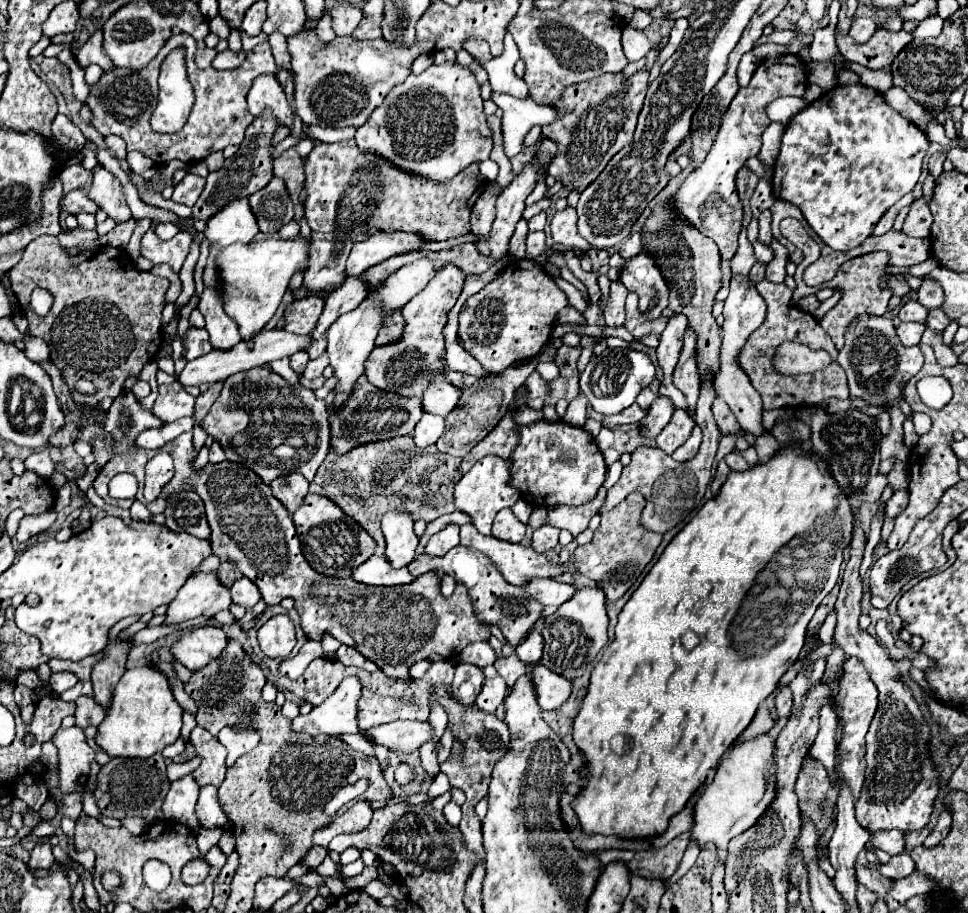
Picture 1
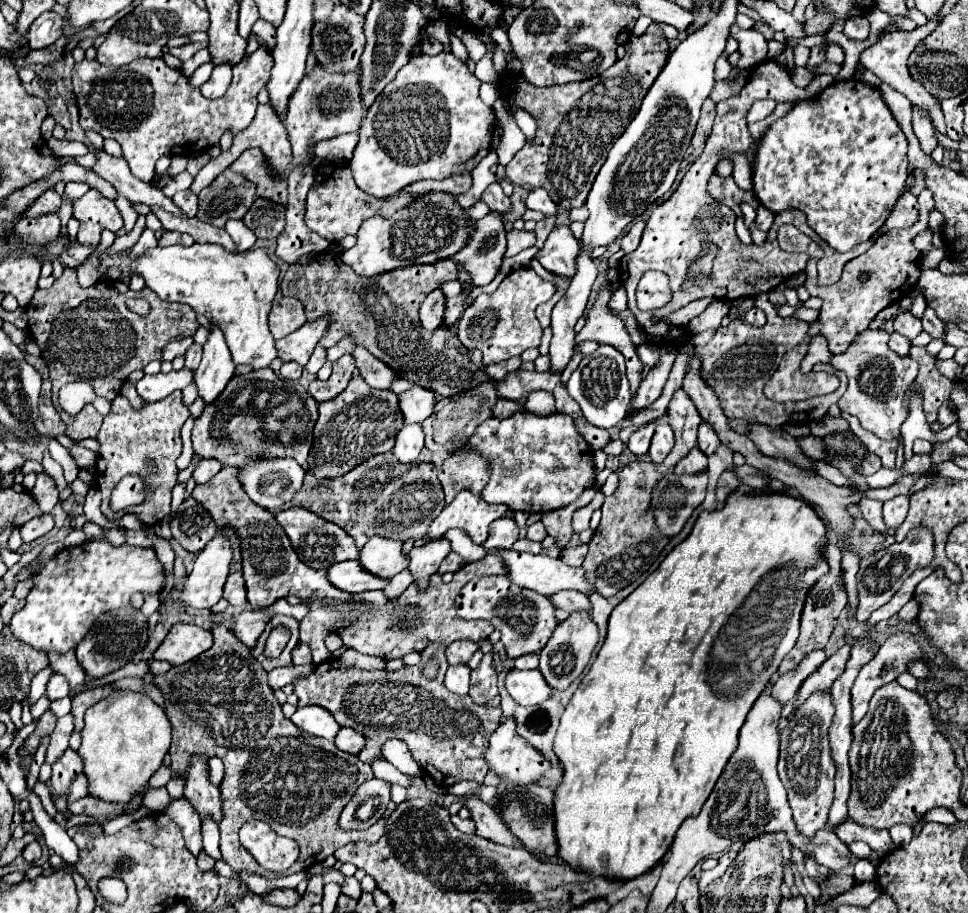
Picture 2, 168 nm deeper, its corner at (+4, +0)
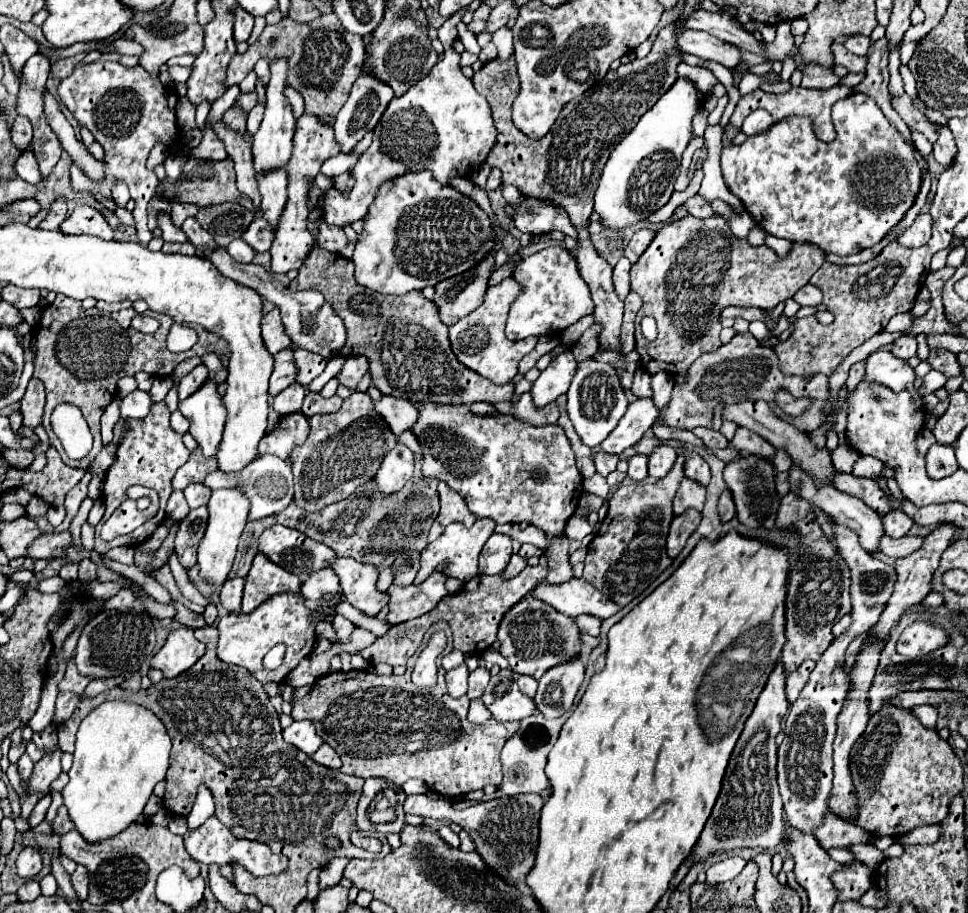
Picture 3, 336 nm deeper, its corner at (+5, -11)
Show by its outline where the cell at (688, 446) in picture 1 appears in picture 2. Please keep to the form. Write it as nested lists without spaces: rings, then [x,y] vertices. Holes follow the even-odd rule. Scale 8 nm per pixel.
[[[695,446],[677,466],[675,466],[675,474],[699,474],[707,470],[707,456],[703,456],[703,452],[699,452],[699,448]]]

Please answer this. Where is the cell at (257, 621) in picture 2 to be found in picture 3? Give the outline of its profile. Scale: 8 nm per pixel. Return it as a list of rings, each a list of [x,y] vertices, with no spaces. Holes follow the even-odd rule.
[[[280,593],[262,603],[262,607],[254,609],[252,613],[228,613],[218,623],[220,641],[218,641],[218,657],[230,665],[246,667],[260,683],[270,681],[284,681],[288,671],[294,669],[302,657],[312,653],[314,647],[314,623],[310,621],[310,611],[304,607],[302,595],[296,593]],[[284,643],[286,655],[278,669],[268,671],[262,667],[262,657],[276,645]]]

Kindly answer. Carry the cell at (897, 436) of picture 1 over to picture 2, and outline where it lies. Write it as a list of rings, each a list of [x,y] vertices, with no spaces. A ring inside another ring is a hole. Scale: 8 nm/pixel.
[[[865,330],[857,336],[857,342],[847,348],[845,354],[833,356],[831,366],[847,374],[849,386],[839,400],[839,408],[851,416],[857,416],[861,426],[881,440],[893,440],[899,436],[899,428],[907,418],[907,408],[903,406],[903,396],[909,384],[917,378],[917,364],[911,358],[895,356],[887,348],[889,334],[885,330]],[[905,370],[905,386],[899,374]]]

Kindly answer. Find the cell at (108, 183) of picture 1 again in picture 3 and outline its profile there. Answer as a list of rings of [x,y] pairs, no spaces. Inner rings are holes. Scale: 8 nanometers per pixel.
[[[82,205],[82,207],[76,207],[72,211],[72,215],[60,225],[60,231],[62,233],[74,233],[74,235],[96,235],[96,237],[102,237],[106,241],[114,239],[114,229],[108,225],[106,217],[94,209],[94,207],[88,207],[88,205]]]

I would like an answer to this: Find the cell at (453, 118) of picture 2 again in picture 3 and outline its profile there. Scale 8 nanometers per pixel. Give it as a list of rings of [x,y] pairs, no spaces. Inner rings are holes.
[[[466,9],[444,21],[438,29],[438,39],[444,45],[444,57],[434,65],[434,71],[420,79],[406,91],[406,95],[394,97],[378,125],[374,127],[372,145],[360,155],[352,169],[354,187],[348,199],[337,197],[332,188],[324,194],[326,223],[344,227],[366,217],[366,211],[378,193],[382,183],[410,171],[432,171],[434,179],[442,185],[450,185],[454,177],[470,177],[480,165],[484,165],[490,149],[496,143],[496,127],[488,101],[476,93],[472,79],[460,69],[460,55],[452,49],[456,37],[456,25],[462,21]]]

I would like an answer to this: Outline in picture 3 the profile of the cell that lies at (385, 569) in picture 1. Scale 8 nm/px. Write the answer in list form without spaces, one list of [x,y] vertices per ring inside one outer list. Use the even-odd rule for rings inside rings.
[[[322,569],[322,571],[316,571],[312,573],[304,585],[302,585],[302,597],[306,599],[314,599],[314,601],[322,601],[324,595],[338,595],[340,599],[344,599],[342,595],[342,587],[338,583],[338,575],[334,575],[334,571],[328,569]]]

